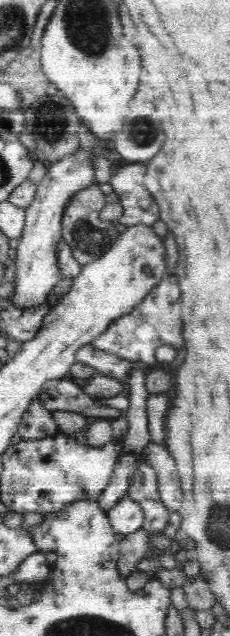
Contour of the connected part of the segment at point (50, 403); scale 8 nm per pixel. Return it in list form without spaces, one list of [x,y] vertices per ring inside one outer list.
[[[70,380],[50,381],[43,389],[42,405],[49,411],[77,413],[89,420],[112,420],[126,415],[126,407],[110,406],[102,400],[90,398]]]

